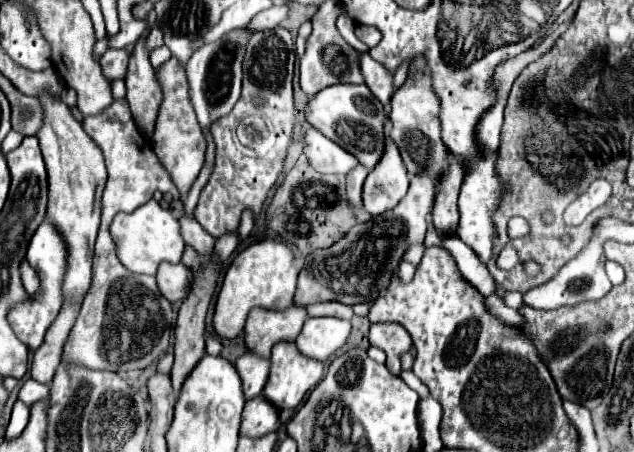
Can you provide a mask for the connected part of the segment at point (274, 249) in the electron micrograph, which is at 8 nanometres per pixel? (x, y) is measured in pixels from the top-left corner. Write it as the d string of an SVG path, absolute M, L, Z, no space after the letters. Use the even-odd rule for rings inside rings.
M266 238L242 250L224 274L224 282L216 300L212 326L220 338L236 338L244 330L246 316L252 308L260 306L266 310L286 310L292 306L292 296L296 290L298 268L292 264L294 256L290 248L274 238Z

